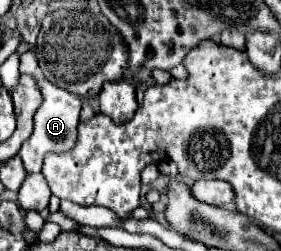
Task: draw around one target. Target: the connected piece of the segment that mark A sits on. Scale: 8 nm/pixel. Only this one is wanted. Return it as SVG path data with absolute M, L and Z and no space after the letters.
M39 78L39 80L41 80L41 92L45 94L45 100L35 114L35 130L33 130L31 138L27 142L23 142L23 146L19 150L19 156L29 174L41 172L43 158L47 152L67 152L69 148L73 148L73 144L77 140L77 122L79 122L79 110L81 110L81 96L67 92L67 90L51 84L45 78Z

